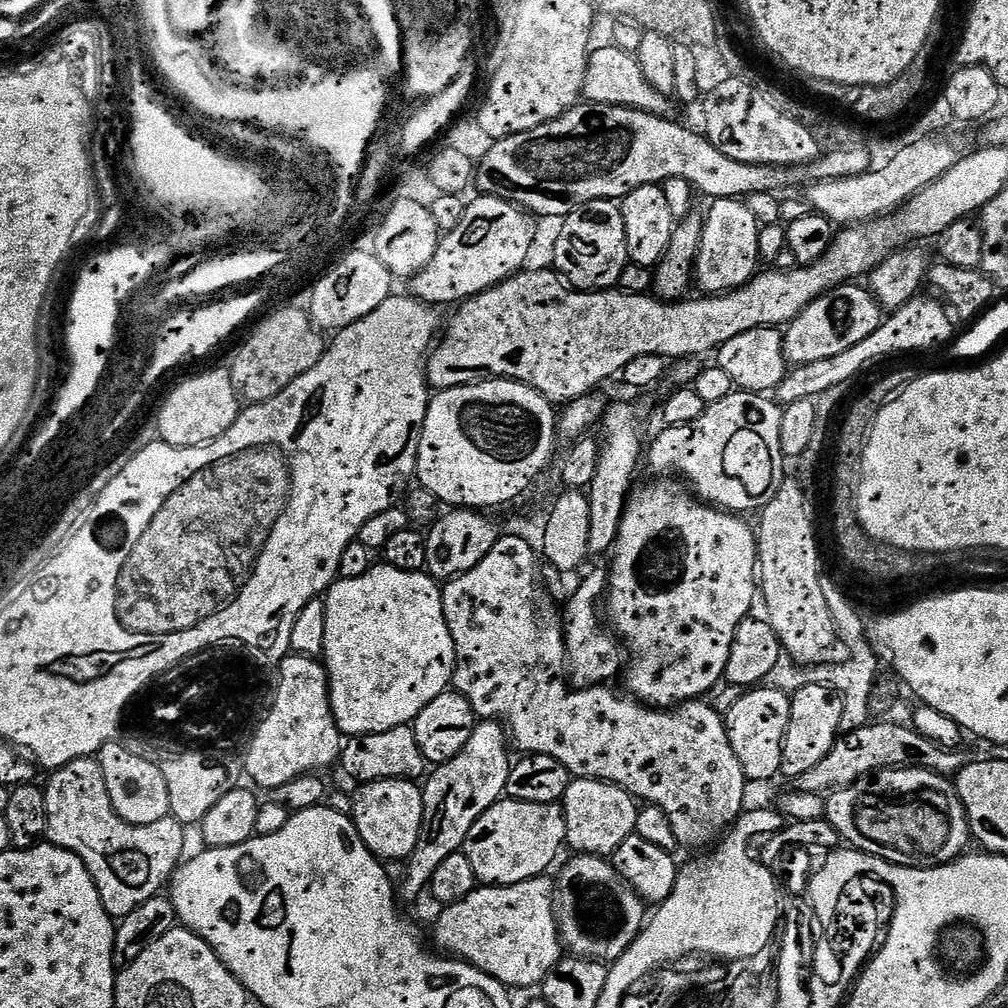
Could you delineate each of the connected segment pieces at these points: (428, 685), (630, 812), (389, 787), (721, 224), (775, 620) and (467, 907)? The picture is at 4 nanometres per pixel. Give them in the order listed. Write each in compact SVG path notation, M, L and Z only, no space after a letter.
M380 562L366 574L362 574L362 578L337 579L336 583L328 589L323 601L326 606L326 646L322 663L328 669L328 689L330 690L332 713L336 719L336 725L345 737L378 734L382 730L394 730L394 726L412 724L418 718L418 714L422 714L422 710L426 710L426 706L430 706L430 702L434 702L434 698L438 698L438 694L449 691L452 675L456 669L454 638L450 638L450 630L446 626L441 585L433 580L427 571L407 572Z
M573 779L566 790L562 801L564 817L566 818L566 844L571 851L585 856L611 857L626 842L626 838L634 835L640 808L635 796L631 796L621 784L611 784L608 780Z
M379 780L359 789L350 815L362 842L381 861L405 860L418 845L423 820L423 791L411 780Z
M743 199L713 200L707 206L694 280L698 288L700 284L701 293L704 294L733 292L735 288L749 284L761 271L758 234L762 226Z
M795 478L785 479L783 486L778 490L778 494L774 494L772 501L767 504L765 508L759 513L760 528L758 524L758 531L756 532L756 554L758 557L758 584L762 589L762 604L764 600L764 608L766 619L772 625L774 634L778 634L780 639L781 649L796 663L800 665L825 665L837 663L836 648L838 650L837 627L836 620L831 616L830 606L826 602L826 597L822 592L822 571L820 571L820 548L816 545L816 524L812 521L812 508L808 505L810 496L804 492L802 486Z
M543 875L517 884L480 886L466 898L447 905L436 920L435 947L474 965L509 989L535 989L562 959L554 884L548 879Z

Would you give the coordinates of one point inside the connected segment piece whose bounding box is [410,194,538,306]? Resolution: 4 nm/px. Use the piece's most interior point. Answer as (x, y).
(492, 243)

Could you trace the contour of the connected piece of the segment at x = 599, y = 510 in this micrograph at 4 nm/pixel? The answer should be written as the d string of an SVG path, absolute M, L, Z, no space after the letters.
M613 401L604 413L602 429L606 440L601 443L598 468L588 489L590 502L590 546L593 555L609 553L616 543L617 530L620 529L621 516L624 513L627 499L634 486L634 474L638 460L642 458L642 426L637 410L626 402Z

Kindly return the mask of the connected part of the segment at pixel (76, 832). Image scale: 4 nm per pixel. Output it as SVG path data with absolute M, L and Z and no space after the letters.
M83 756L55 769L49 776L52 777L48 784L43 785L47 839L82 858L86 870L90 870L90 878L94 878L94 886L98 886L102 906L106 906L113 918L123 918L138 910L142 902L157 895L163 889L160 887L173 879L185 855L185 825L170 814L150 826L138 826L122 819L110 802L99 759Z

